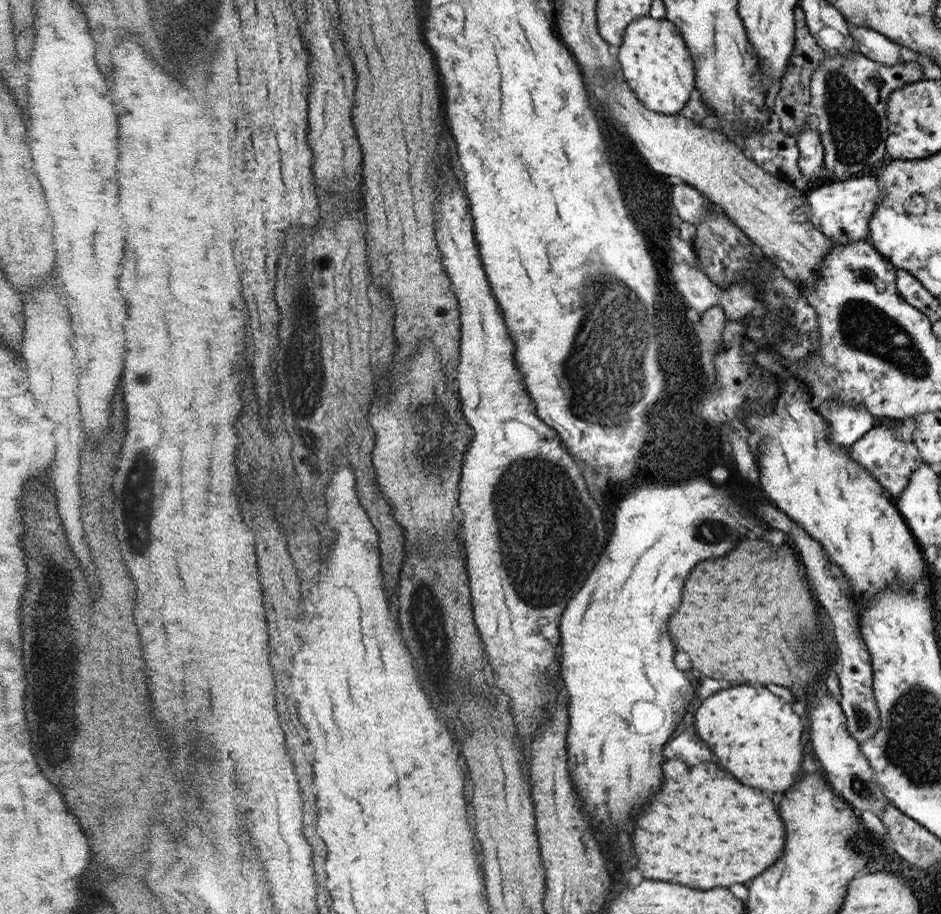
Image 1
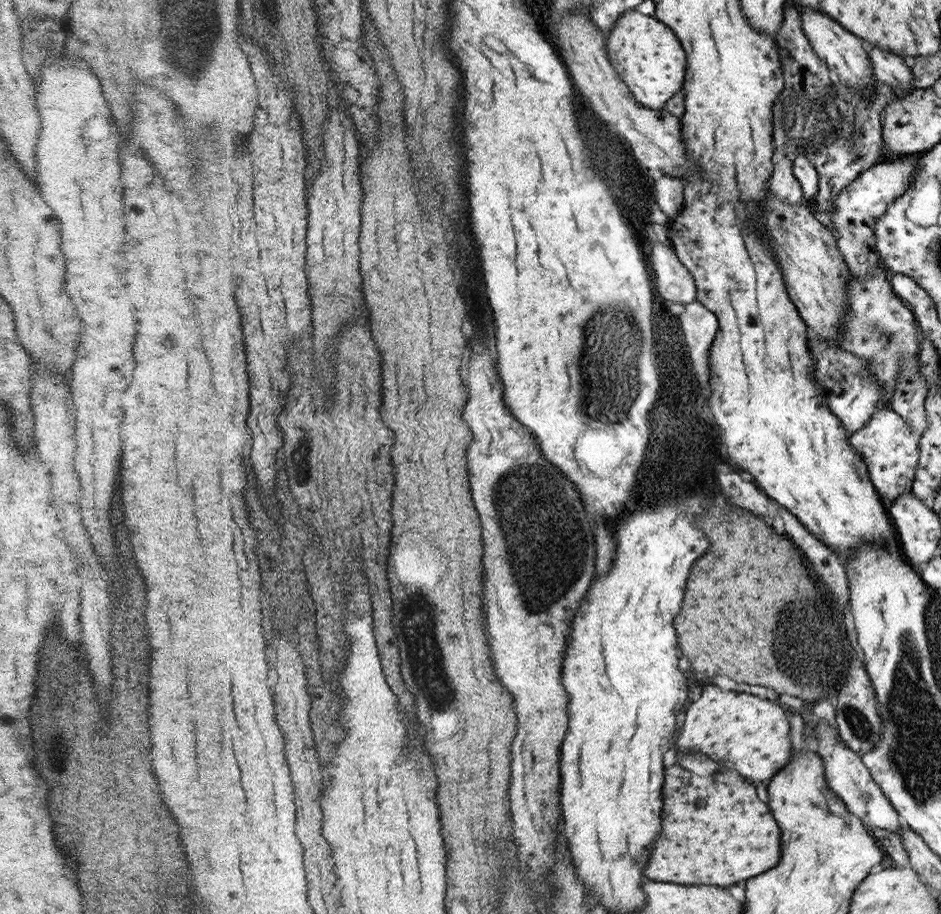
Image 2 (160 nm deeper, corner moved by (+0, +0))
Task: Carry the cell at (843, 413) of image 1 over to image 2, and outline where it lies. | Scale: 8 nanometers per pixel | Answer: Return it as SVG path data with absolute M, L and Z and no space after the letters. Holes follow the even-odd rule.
M808 330L808 337L813 359L816 362L813 373L821 383L829 409L841 419L849 434L862 430L877 411L878 401L885 393L885 388L865 371L866 359L842 350L836 345L830 345L826 340L818 338L811 330Z

